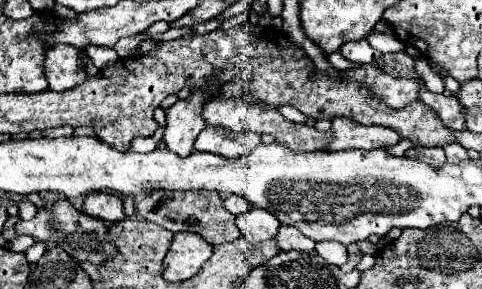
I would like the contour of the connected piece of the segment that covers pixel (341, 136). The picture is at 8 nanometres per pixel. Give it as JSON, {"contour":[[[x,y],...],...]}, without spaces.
{"contour":[[[338,117],[332,121],[332,141],[328,143],[328,151],[340,151],[340,149],[378,149],[378,147],[390,147],[400,141],[400,135],[396,135],[388,127],[380,125],[356,125],[354,121],[348,121],[346,117]]]}

